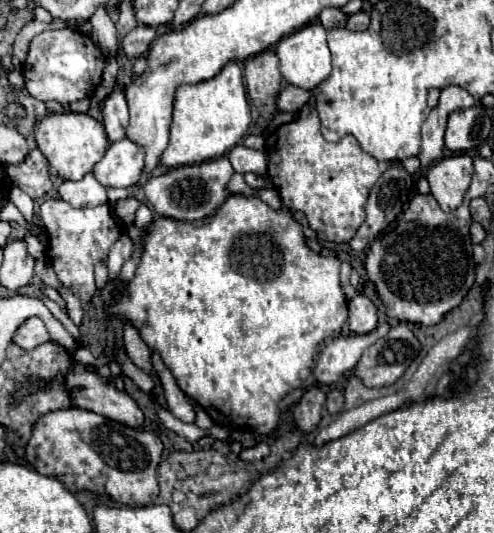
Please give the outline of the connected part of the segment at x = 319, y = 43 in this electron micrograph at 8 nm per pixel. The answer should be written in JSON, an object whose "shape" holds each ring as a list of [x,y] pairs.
{"shape":[[[307,24],[299,28],[297,32],[281,38],[275,46],[275,52],[281,60],[283,78],[289,84],[299,86],[303,90],[313,90],[317,84],[327,80],[331,74],[331,52],[327,48],[327,32],[321,24]]]}

